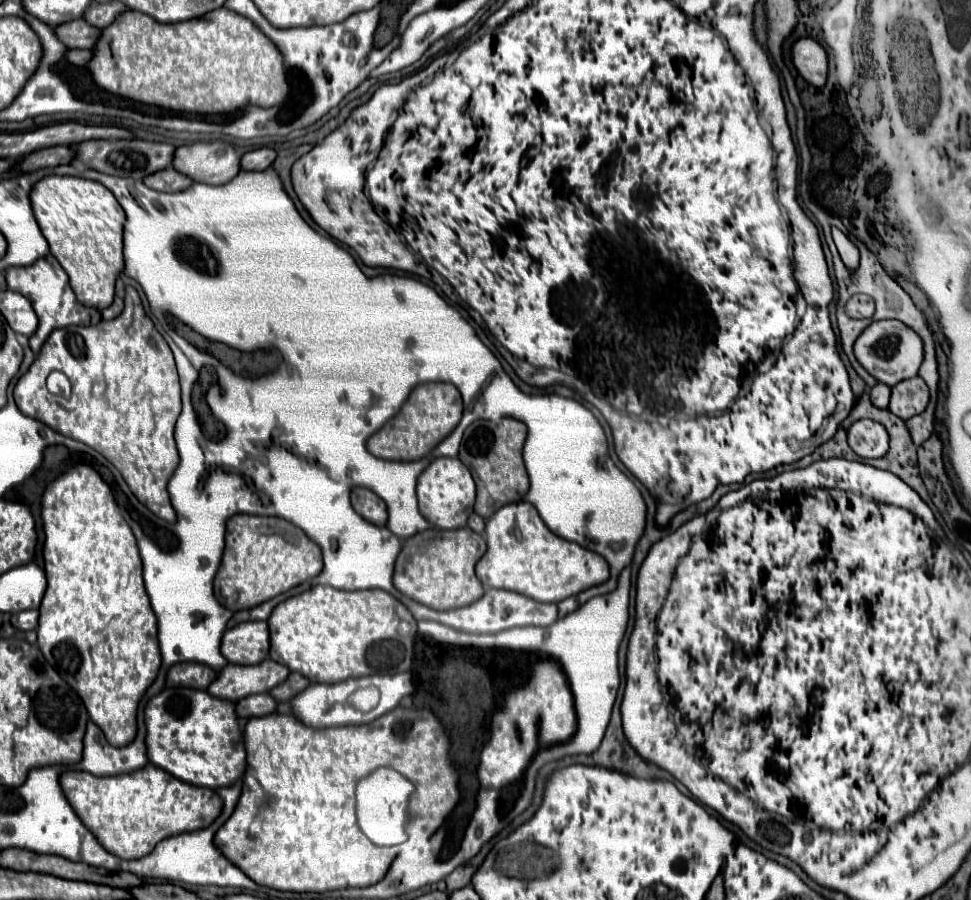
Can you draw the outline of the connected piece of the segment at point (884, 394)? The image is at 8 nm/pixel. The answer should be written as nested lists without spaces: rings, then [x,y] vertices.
[[[875,385],[873,389],[871,389],[871,401],[877,405],[877,407],[887,407],[887,401],[889,401],[889,397],[891,397],[891,389],[893,387],[889,387],[889,385]]]

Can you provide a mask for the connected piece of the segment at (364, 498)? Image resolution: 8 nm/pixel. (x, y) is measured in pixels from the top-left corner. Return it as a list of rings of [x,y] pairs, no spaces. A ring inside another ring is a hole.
[[[353,489],[351,493],[351,501],[353,501],[353,509],[367,519],[373,525],[383,527],[387,523],[387,507],[383,503],[381,497],[377,497],[373,491],[369,489]]]

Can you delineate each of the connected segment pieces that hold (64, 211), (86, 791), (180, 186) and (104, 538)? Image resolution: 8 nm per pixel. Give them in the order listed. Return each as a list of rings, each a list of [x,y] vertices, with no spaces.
[[[51,175],[41,179],[31,191],[31,205],[37,217],[37,223],[43,235],[49,241],[51,255],[61,263],[65,273],[69,275],[71,287],[77,295],[77,301],[85,307],[105,309],[113,303],[115,297],[115,281],[123,273],[123,223],[125,213],[115,195],[101,183],[81,179],[81,177],[61,177]]]
[[[153,763],[133,773],[113,777],[65,771],[61,785],[83,825],[89,825],[89,831],[95,833],[99,843],[121,859],[141,859],[149,855],[159,841],[171,835],[205,829],[223,809],[223,801],[213,789],[183,783]]]
[[[163,169],[163,171],[157,171],[155,175],[149,175],[143,179],[151,189],[155,191],[167,191],[167,193],[177,193],[177,191],[183,191],[187,187],[193,185],[191,177],[179,173],[177,169]]]
[[[79,465],[63,473],[45,489],[41,515],[45,527],[43,559],[49,585],[39,609],[37,645],[47,663],[79,693],[91,721],[103,729],[107,741],[115,747],[129,745],[137,735],[139,701],[161,667],[157,617],[143,585],[143,561],[135,535],[123,519],[113,491],[89,465]]]

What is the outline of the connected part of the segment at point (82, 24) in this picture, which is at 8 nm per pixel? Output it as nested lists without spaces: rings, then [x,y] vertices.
[[[75,19],[65,25],[55,27],[59,39],[71,49],[91,49],[101,37],[101,29],[89,25],[85,19]]]

